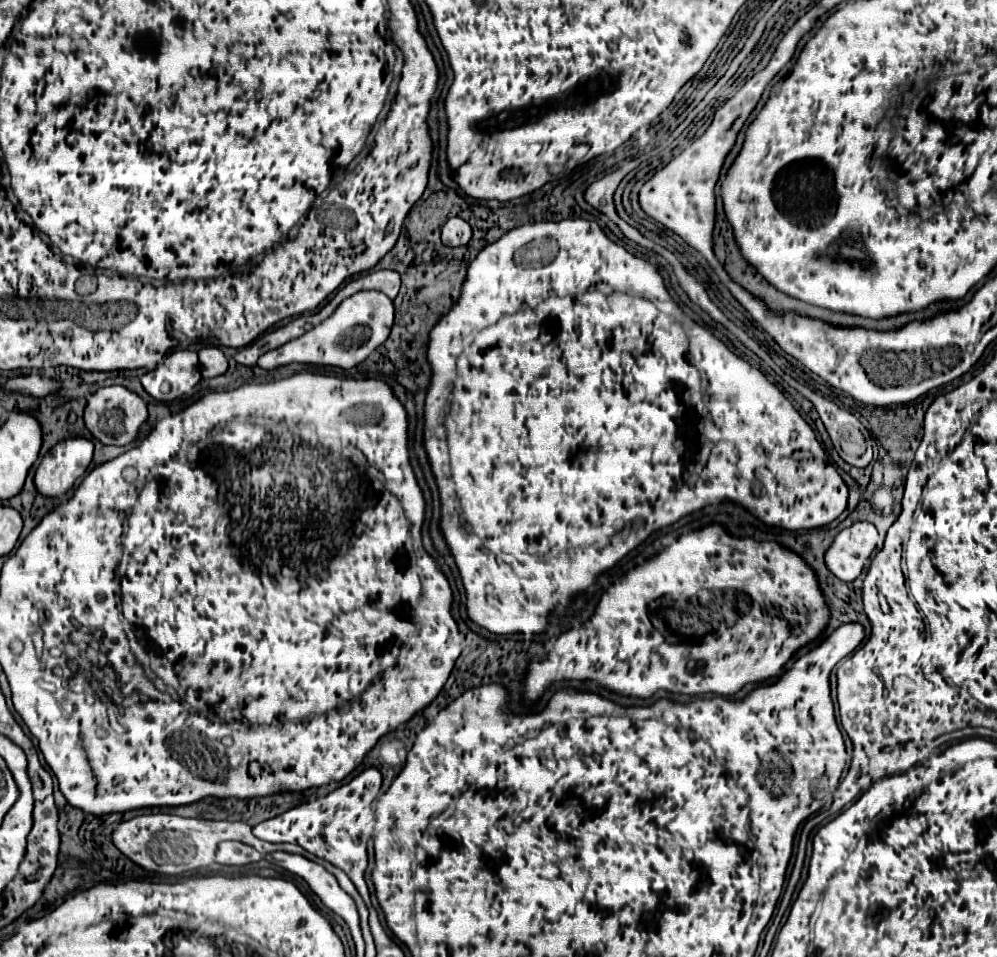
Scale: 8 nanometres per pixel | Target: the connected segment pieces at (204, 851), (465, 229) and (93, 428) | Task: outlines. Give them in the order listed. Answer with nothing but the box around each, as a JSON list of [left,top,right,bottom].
[[112,814,304,876],[442,218,472,246],[84,384,148,446]]

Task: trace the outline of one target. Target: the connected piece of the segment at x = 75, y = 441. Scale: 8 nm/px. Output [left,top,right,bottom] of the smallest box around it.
[34,438,94,496]

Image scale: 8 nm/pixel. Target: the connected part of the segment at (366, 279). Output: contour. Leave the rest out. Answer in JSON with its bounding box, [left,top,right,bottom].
[308,270,400,324]

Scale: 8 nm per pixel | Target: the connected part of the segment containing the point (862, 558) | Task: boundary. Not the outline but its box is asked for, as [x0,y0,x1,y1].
[826,522,878,582]

